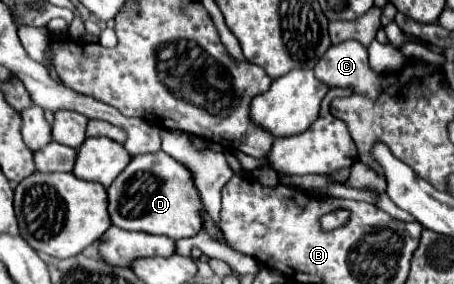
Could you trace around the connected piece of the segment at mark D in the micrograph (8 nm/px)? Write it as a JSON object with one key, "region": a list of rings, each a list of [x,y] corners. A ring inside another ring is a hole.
{"region":[[[163,151],[135,155],[111,183],[111,187],[107,189],[107,197],[111,223],[125,231],[143,231],[151,235],[181,239],[193,237],[197,231],[201,231],[203,225],[199,215],[199,209],[203,205],[193,185],[191,173]]]}

